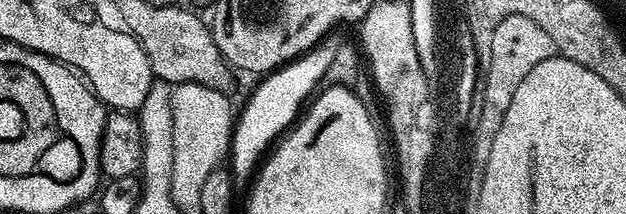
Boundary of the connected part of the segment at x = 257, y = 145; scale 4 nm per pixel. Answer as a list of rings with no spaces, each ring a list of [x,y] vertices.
[[[333,35],[326,37],[324,41],[314,45],[308,53],[301,54],[297,60],[282,65],[280,69],[272,70],[262,80],[266,81],[250,95],[245,110],[242,113],[240,110],[233,126],[231,177],[234,182],[245,180],[248,182],[258,172],[270,146],[298,120],[311,94],[324,82],[327,67],[331,67],[331,59],[335,59],[335,51],[339,44],[338,38],[335,38]]]

